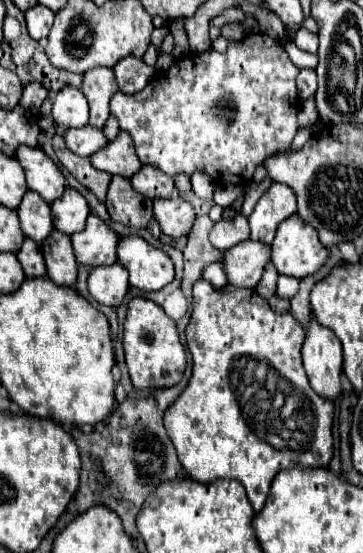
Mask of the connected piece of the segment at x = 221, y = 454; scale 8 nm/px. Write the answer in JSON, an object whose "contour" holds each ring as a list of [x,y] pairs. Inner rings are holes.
{"contour":[[[199,279],[195,285],[193,285],[193,313],[191,313],[191,319],[189,319],[189,325],[185,329],[185,335],[187,335],[187,347],[189,347],[189,353],[193,357],[193,373],[191,373],[191,379],[185,387],[185,391],[177,397],[177,401],[173,405],[167,407],[165,415],[163,415],[163,423],[165,423],[165,429],[167,429],[167,435],[171,437],[175,449],[177,449],[177,455],[179,455],[179,461],[187,473],[187,477],[191,477],[193,481],[199,481],[199,483],[211,483],[211,481],[217,481],[217,479],[237,479],[239,483],[243,483],[245,491],[247,491],[247,497],[253,505],[253,509],[257,511],[259,507],[263,507],[265,499],[267,499],[267,493],[269,493],[269,485],[275,477],[277,471],[281,469],[287,469],[287,467],[327,467],[331,457],[333,457],[333,437],[331,437],[331,425],[333,425],[333,413],[335,413],[335,407],[333,407],[333,401],[331,399],[325,399],[321,395],[317,395],[313,391],[313,387],[309,385],[309,379],[307,379],[307,373],[303,369],[303,361],[301,361],[301,345],[303,345],[303,337],[305,337],[305,331],[303,327],[295,321],[295,317],[291,313],[275,313],[267,301],[263,301],[257,291],[253,289],[243,289],[243,291],[237,291],[235,287],[227,285],[225,289],[215,289],[209,281],[205,279]]]}

